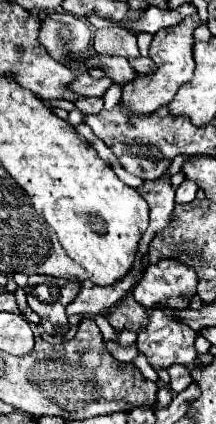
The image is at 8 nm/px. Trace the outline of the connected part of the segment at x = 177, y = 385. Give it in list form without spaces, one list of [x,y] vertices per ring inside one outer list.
[[[169,367],[167,373],[169,373],[169,379],[171,379],[169,387],[171,387],[173,393],[181,393],[191,383],[191,375],[189,375],[187,367]]]

